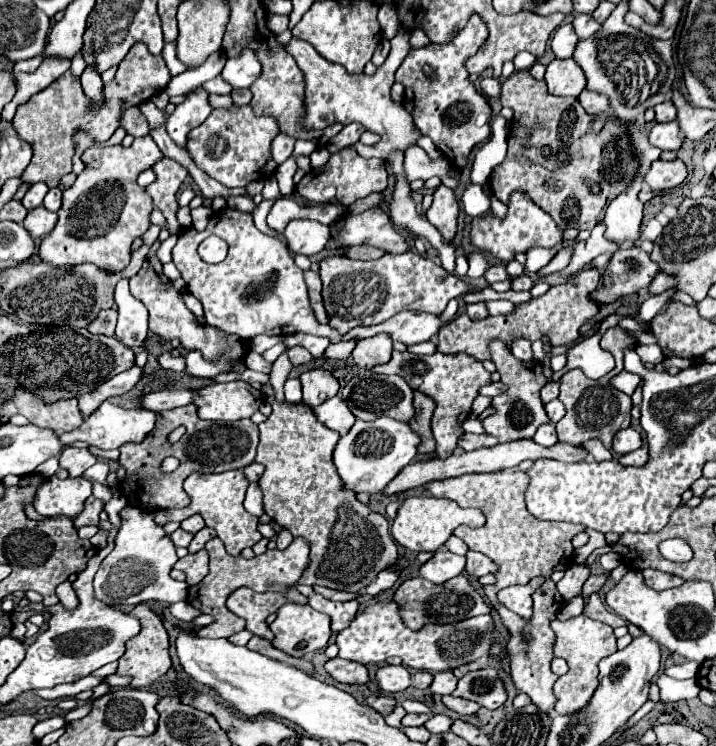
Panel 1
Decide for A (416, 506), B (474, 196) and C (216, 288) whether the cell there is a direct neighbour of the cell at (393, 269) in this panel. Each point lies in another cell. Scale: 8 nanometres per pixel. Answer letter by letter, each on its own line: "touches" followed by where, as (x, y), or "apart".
A: apart
B: apart
C: touches (383, 321)

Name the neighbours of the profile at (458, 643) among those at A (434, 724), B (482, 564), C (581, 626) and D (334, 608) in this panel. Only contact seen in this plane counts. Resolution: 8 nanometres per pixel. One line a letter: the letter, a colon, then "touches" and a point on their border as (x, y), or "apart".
A: apart
B: apart
C: apart
D: touches (348, 624)

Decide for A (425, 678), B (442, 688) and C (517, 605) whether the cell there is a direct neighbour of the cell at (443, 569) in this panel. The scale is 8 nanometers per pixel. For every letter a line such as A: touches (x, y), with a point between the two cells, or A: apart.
A: apart
B: apart
C: apart

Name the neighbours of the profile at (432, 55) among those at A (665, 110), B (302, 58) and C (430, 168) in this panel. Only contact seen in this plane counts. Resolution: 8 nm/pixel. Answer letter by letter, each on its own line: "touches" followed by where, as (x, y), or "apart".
A: apart
B: touches (412, 118)
C: touches (448, 160)

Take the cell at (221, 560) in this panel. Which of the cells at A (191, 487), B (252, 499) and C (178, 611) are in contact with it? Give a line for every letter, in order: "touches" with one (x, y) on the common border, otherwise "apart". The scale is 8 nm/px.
A: touches (225, 547)
B: apart
C: touches (194, 605)

